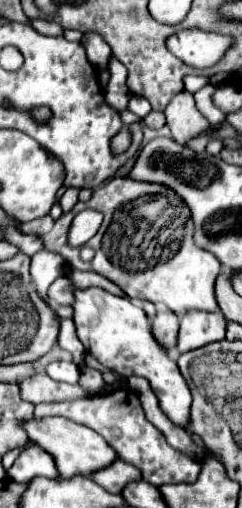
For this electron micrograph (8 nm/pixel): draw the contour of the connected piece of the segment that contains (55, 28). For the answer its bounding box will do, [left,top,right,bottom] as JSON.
[31,19,63,37]

